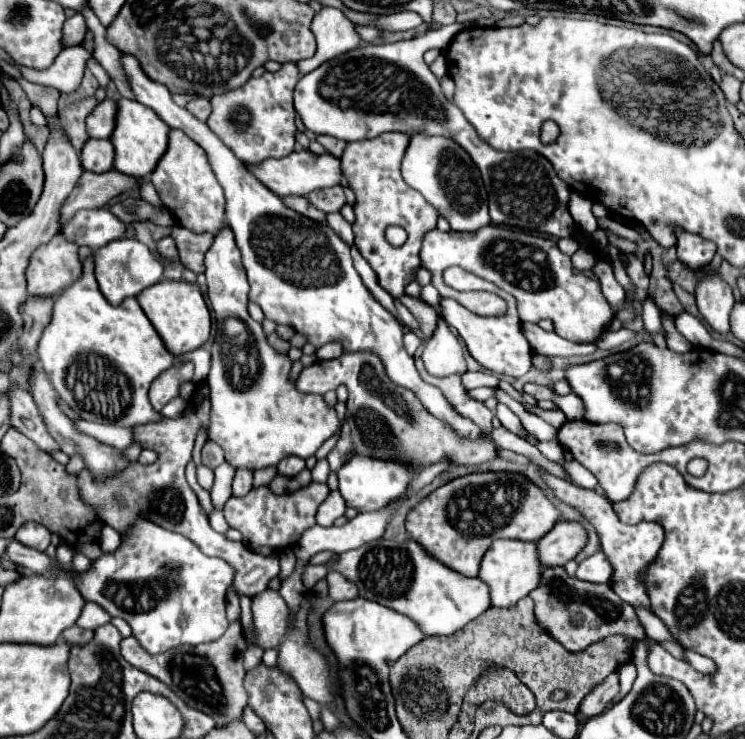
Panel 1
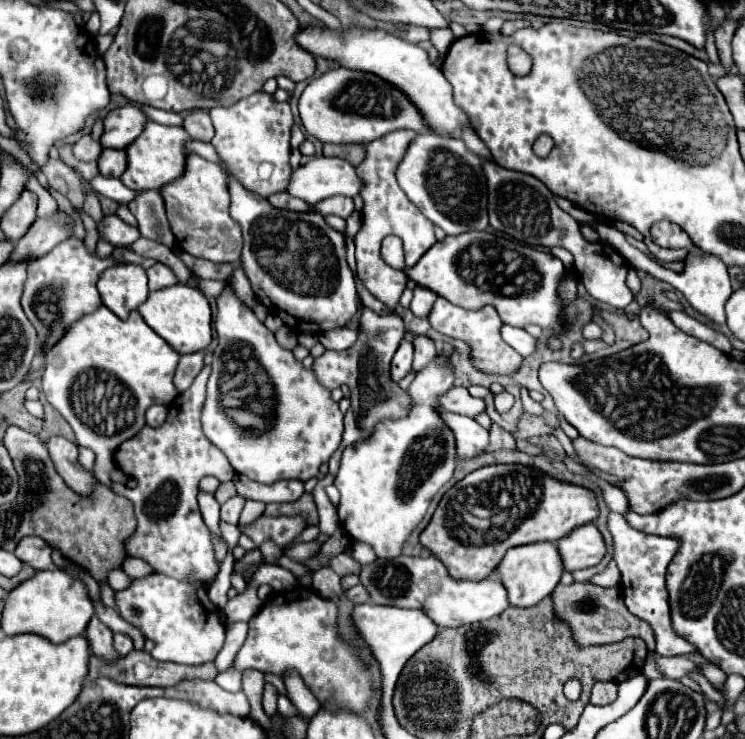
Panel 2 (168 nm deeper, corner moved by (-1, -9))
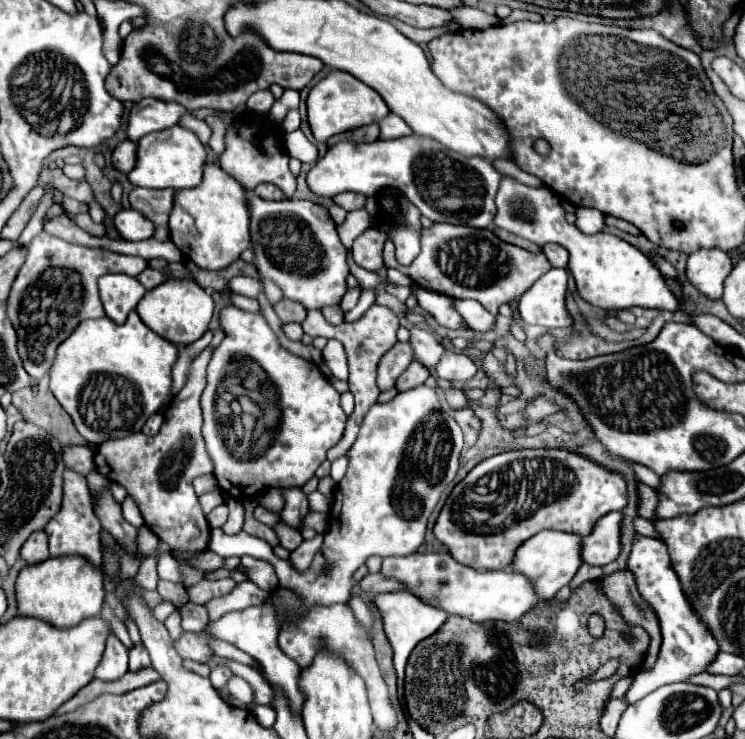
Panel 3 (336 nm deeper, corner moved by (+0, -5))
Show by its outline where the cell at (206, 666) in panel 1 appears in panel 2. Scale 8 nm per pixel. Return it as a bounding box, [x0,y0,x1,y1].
[89,650,217,686]

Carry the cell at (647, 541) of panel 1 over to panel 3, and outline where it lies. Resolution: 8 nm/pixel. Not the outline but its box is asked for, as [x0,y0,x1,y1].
[624,534,718,704]

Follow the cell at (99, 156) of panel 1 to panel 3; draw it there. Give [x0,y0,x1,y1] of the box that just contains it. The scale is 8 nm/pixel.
[112,140,136,174]

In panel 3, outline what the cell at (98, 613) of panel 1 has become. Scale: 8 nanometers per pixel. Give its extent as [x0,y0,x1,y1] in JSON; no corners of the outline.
[96,634,128,680]

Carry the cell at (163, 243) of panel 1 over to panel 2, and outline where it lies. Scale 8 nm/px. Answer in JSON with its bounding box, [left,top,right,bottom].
[147,262,177,292]

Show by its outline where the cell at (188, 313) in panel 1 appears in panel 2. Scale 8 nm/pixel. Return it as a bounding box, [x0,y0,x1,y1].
[139,284,211,354]

